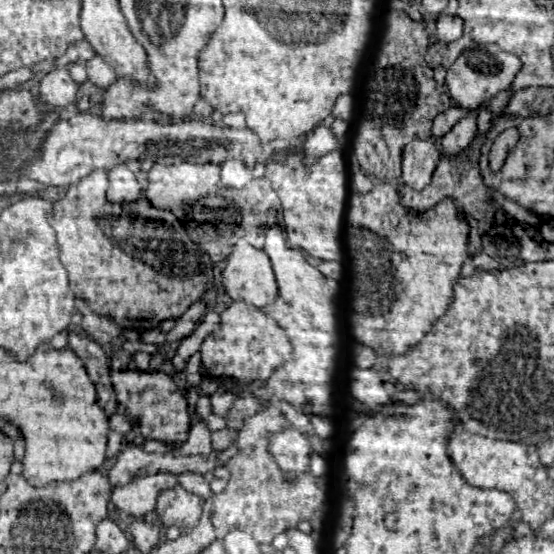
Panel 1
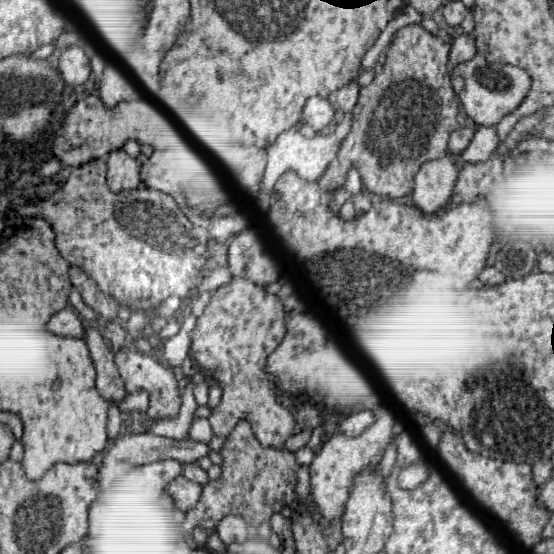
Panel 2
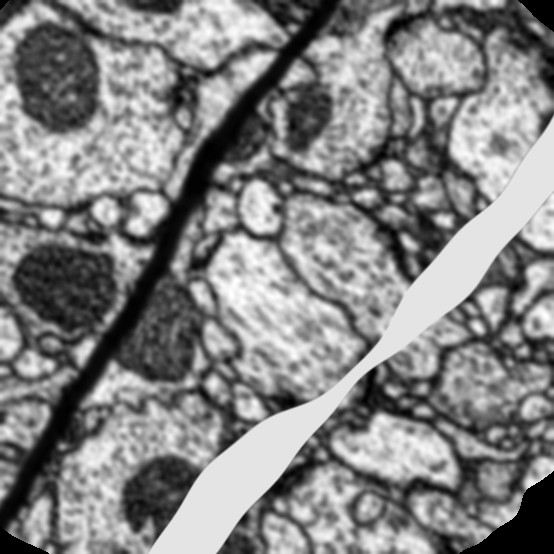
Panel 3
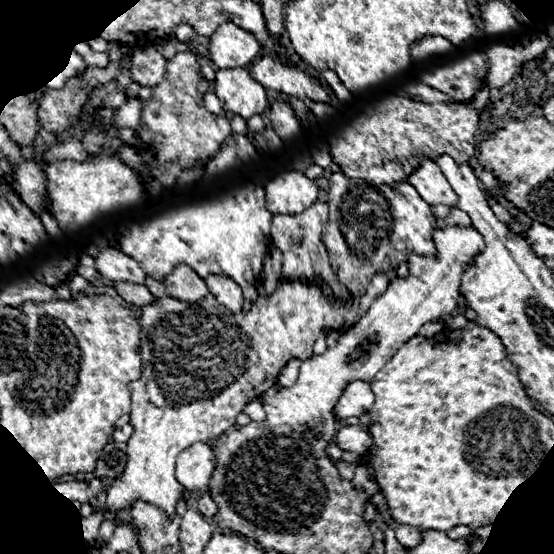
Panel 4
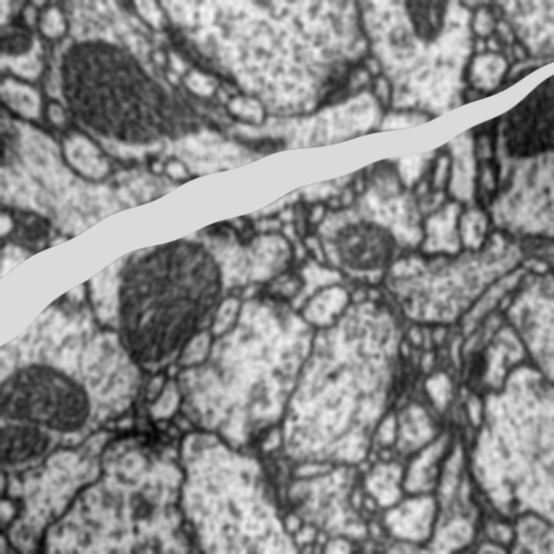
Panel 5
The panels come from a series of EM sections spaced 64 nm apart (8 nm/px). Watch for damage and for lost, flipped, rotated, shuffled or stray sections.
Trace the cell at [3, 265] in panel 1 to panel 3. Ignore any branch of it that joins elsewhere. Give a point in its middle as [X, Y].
[432, 63]

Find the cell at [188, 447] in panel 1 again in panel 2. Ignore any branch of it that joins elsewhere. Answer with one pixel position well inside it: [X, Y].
[201, 429]

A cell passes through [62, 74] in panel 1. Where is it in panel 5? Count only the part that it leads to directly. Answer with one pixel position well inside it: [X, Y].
[485, 73]

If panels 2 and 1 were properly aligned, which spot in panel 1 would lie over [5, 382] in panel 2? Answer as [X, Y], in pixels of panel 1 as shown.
[4, 398]

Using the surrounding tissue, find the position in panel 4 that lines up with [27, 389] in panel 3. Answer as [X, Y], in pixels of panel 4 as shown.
[174, 541]

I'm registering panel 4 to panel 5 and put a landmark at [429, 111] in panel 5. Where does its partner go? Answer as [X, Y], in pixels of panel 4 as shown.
[479, 249]

